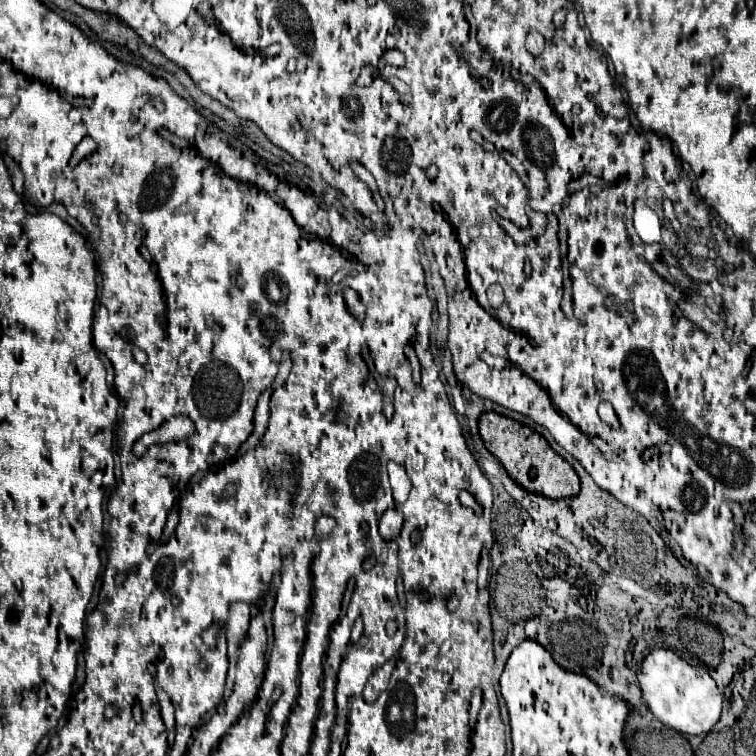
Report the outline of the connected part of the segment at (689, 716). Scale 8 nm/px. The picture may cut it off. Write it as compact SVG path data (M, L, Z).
M653 649L641 663L637 671L637 681L643 693L643 699L649 711L659 717L667 727L683 733L683 735L703 735L709 733L711 727L719 721L723 697L715 685L715 681L703 673L703 677L681 657L667 649Z

